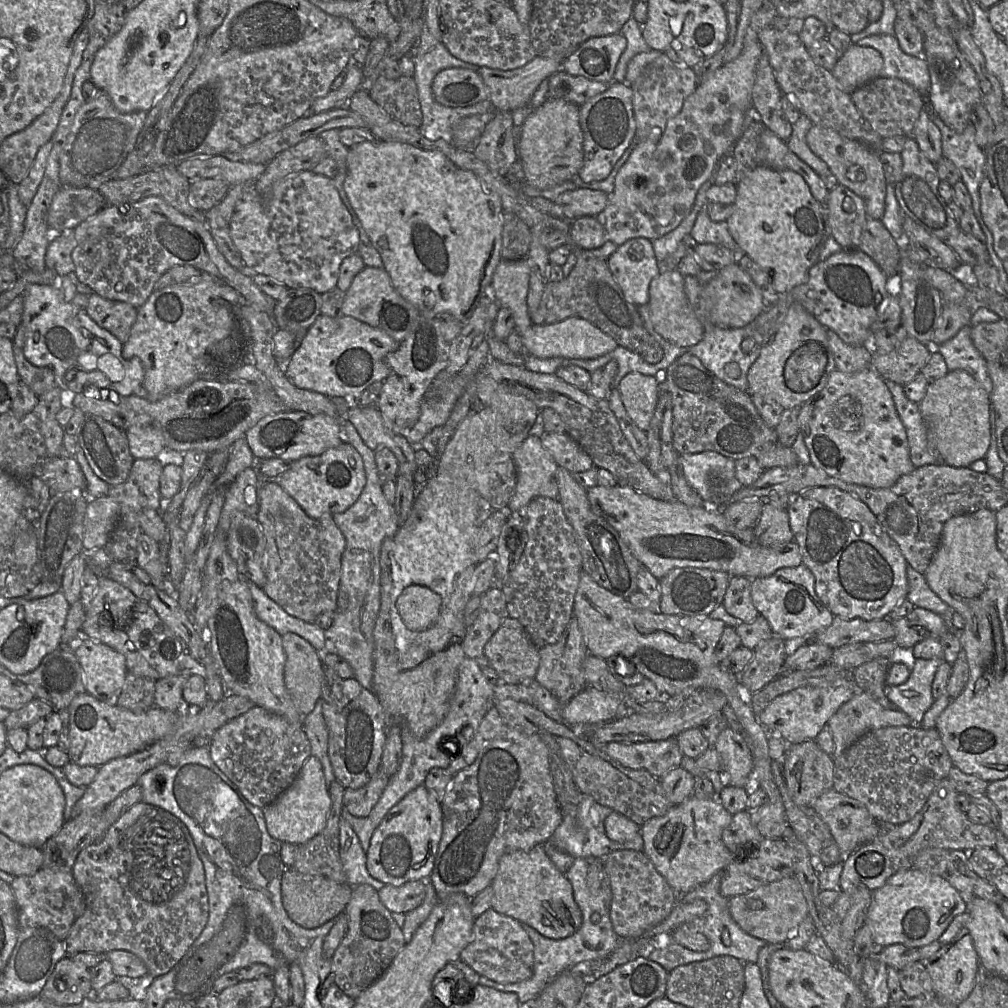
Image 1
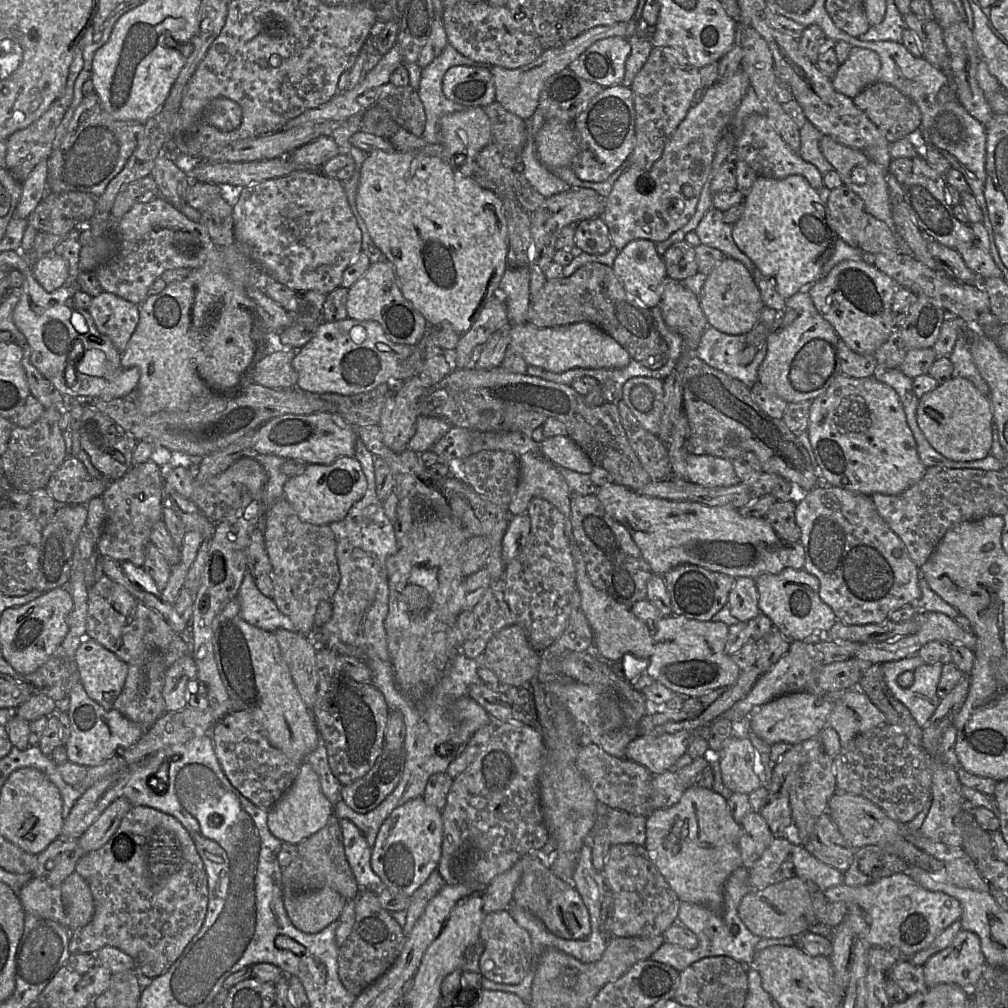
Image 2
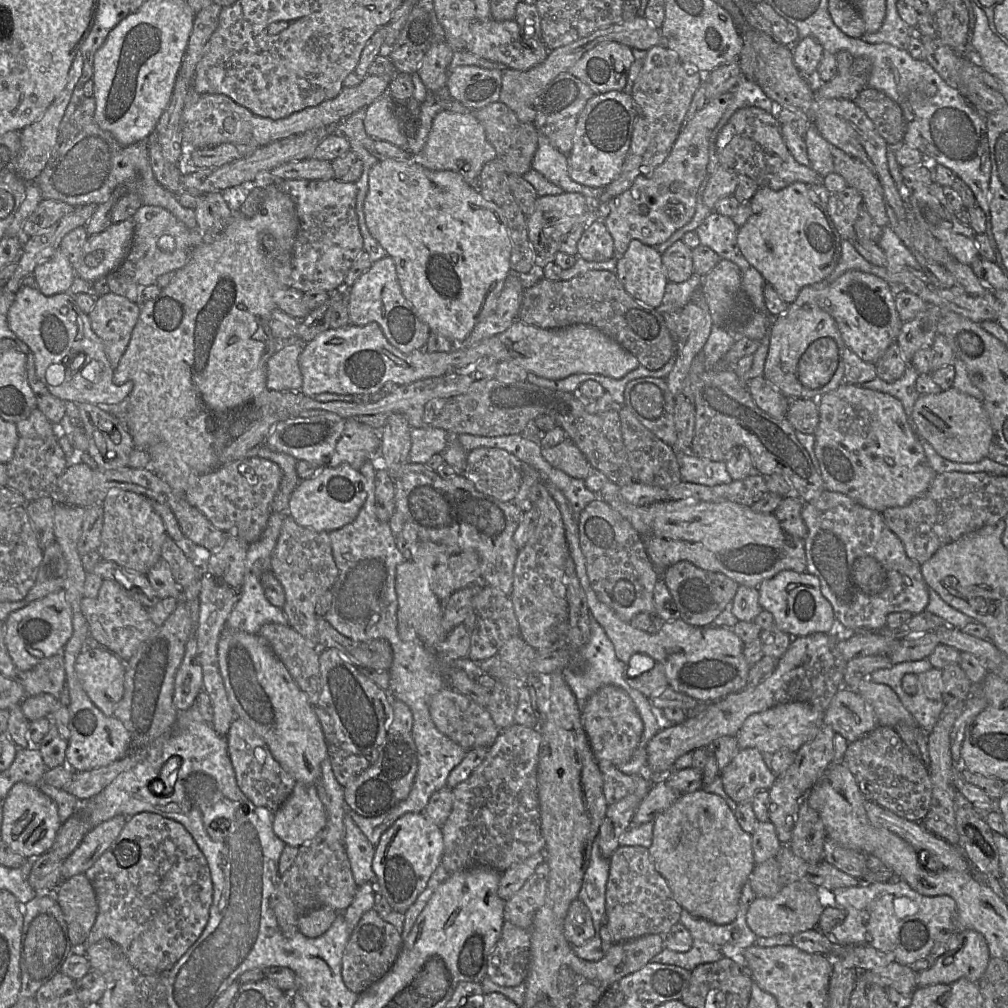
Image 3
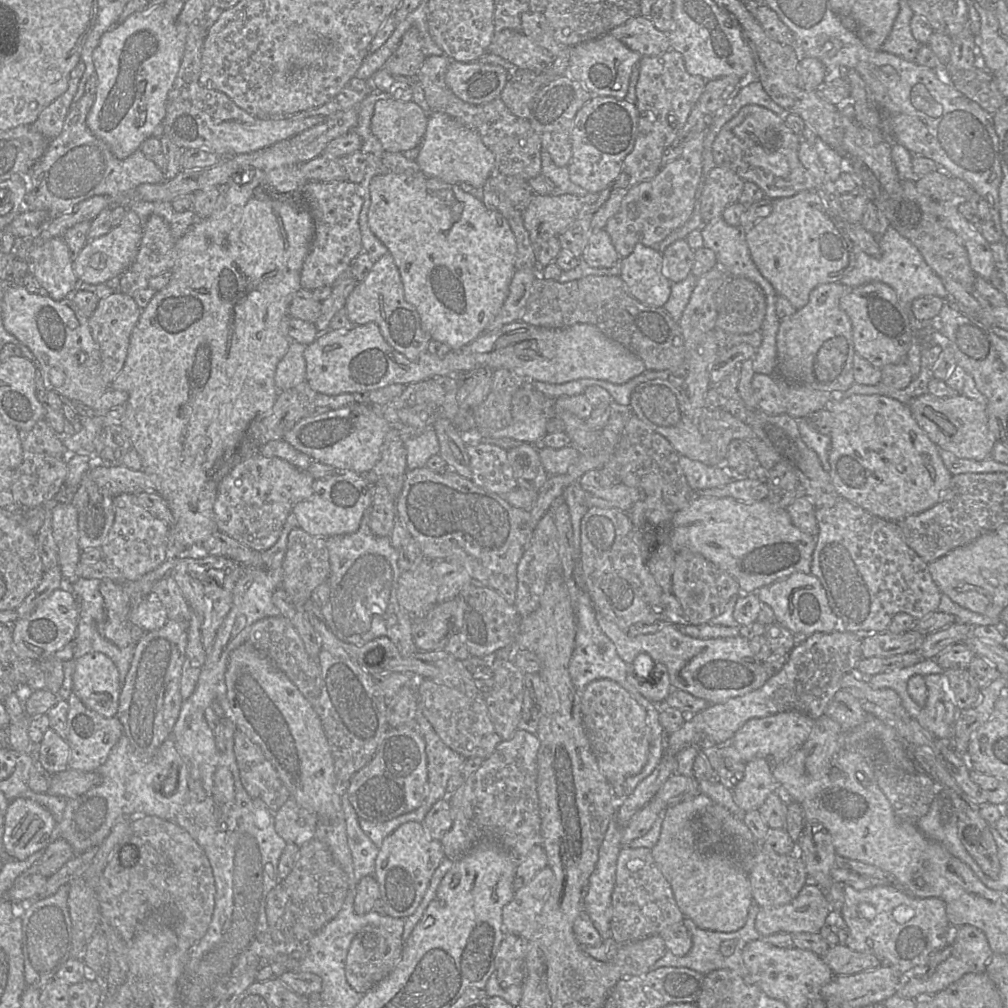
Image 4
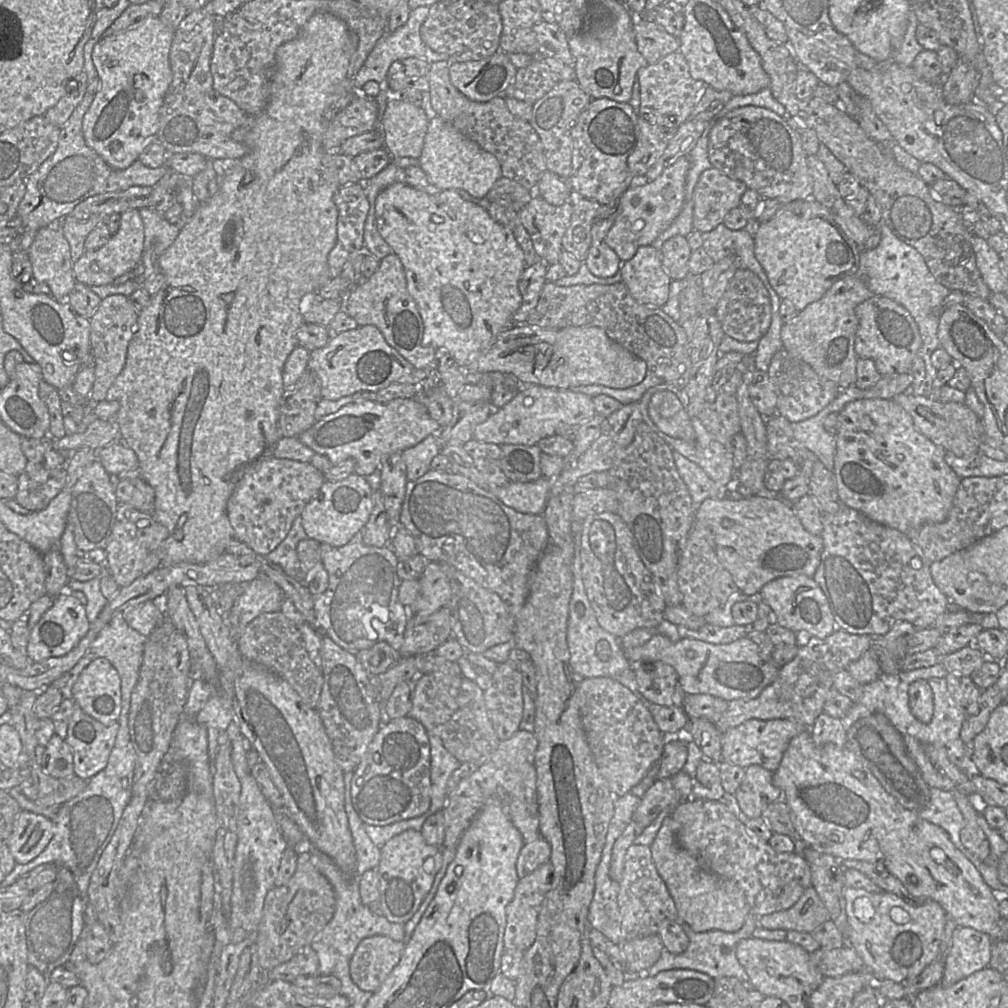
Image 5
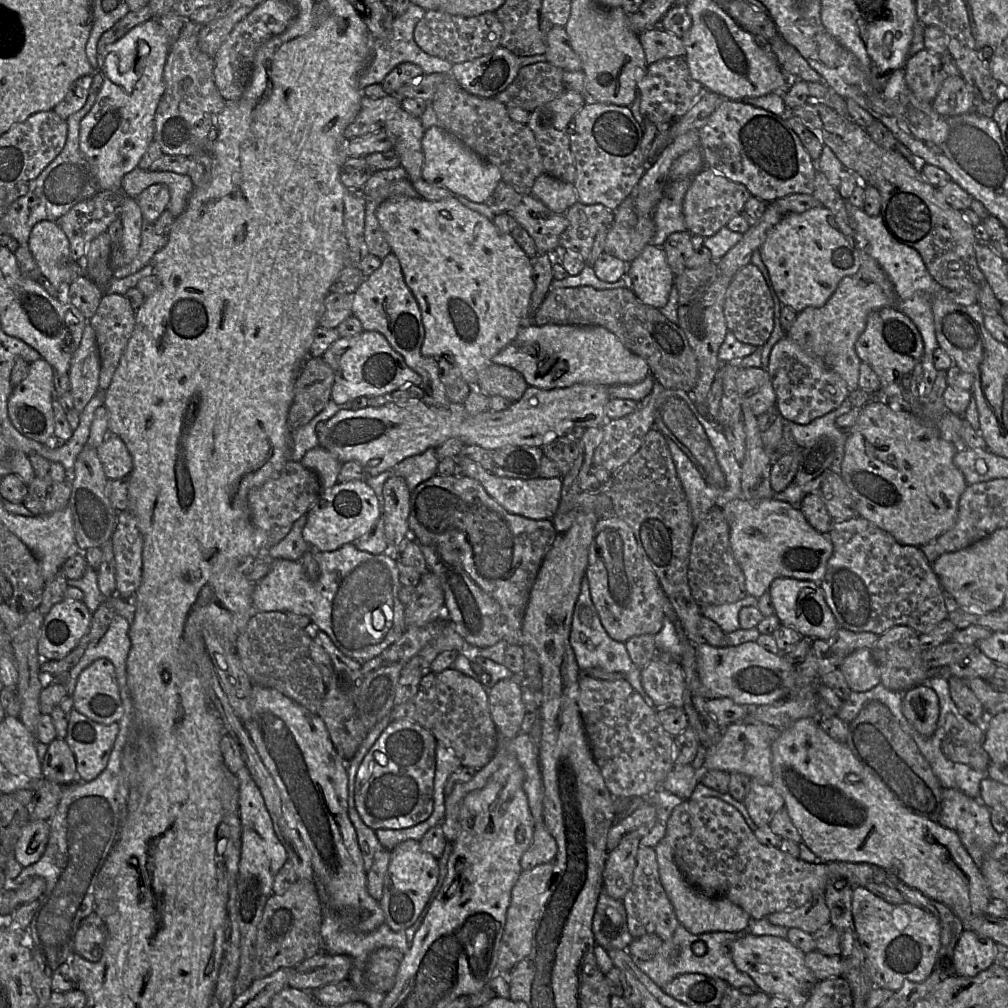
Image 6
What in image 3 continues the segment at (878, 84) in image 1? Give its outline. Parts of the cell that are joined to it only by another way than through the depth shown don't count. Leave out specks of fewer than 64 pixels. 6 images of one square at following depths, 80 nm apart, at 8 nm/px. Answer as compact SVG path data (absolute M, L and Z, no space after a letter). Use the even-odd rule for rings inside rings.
M869 86L859 92L854 102L865 111L890 146L903 143L906 120L897 102Z

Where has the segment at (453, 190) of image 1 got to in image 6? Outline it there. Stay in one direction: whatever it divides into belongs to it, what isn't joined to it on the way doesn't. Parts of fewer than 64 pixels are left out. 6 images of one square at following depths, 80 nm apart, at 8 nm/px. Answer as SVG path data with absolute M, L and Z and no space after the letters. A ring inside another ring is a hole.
M455 195L438 201L392 196L378 206L376 216L421 311L425 330L421 354L435 359L448 355L470 389L475 388L479 372L492 364L492 358L515 339L522 319L532 315L531 259L509 234L500 232L492 221L464 206Z

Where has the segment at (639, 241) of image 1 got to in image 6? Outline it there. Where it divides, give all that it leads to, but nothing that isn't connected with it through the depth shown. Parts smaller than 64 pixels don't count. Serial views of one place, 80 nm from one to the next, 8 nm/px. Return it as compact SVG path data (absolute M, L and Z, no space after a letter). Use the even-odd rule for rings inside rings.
M648 243L629 263L626 275L630 289L642 303L657 309L666 305L675 275L667 264L662 246Z

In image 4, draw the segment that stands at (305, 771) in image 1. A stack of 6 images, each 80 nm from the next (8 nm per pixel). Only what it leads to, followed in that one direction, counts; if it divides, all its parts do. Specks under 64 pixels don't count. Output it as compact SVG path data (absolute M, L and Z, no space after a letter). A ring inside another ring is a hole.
M293 797L276 812L275 831L286 843L299 848L315 837L318 817L299 806Z

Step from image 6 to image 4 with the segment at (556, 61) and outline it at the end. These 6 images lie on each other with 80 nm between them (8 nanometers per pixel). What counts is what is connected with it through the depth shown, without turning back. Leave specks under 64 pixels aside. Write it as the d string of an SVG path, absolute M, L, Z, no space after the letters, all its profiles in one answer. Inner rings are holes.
M525 12L521 15L521 33L533 43L545 49L553 58L563 47L554 38L554 32L543 13Z

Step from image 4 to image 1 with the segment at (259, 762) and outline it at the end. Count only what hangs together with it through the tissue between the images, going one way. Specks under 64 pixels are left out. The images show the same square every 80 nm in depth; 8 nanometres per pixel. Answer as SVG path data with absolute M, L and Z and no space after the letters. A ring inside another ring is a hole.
M255 706L214 732L209 745L209 753L216 767L237 787L243 797L252 805L264 808L290 787L303 764L310 757L311 750L309 739L302 725L290 723L282 716Z

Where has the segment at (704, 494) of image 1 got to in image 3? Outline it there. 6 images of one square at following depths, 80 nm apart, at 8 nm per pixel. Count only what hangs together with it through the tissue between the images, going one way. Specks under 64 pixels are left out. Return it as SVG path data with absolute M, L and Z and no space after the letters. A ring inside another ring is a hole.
M692 452L679 456L681 479L686 482L715 486L733 481L724 461L712 461Z

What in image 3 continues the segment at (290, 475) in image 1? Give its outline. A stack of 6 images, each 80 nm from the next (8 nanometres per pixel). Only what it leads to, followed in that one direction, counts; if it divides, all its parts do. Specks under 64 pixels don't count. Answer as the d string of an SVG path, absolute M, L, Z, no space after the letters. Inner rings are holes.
M348 464L324 467L314 477L299 481L289 499L288 514L297 524L318 532L340 529L353 522L364 505L365 484L362 473Z

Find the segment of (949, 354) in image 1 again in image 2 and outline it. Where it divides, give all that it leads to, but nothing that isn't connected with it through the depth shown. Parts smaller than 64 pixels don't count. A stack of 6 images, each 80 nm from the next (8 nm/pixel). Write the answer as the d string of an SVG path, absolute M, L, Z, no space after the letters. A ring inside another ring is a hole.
M964 329L957 338L953 351L948 357L953 364L952 377L962 377L971 381L975 387L983 394L989 395L989 387L986 381L981 377L973 357L968 349L967 339Z

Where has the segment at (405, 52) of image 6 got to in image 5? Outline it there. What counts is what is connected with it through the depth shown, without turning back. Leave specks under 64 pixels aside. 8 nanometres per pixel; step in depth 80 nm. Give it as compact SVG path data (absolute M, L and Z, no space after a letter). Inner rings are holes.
M419 6L411 10L408 20L398 27L392 33L385 33L375 44L373 49L368 54L365 62L353 79L353 88L361 89L368 81L375 81L383 84L388 75L388 70L391 64L395 61L406 58L418 58L432 64L439 61L449 62L449 56L443 53L438 53L429 48L421 39L420 28L426 20L429 13L429 7Z

